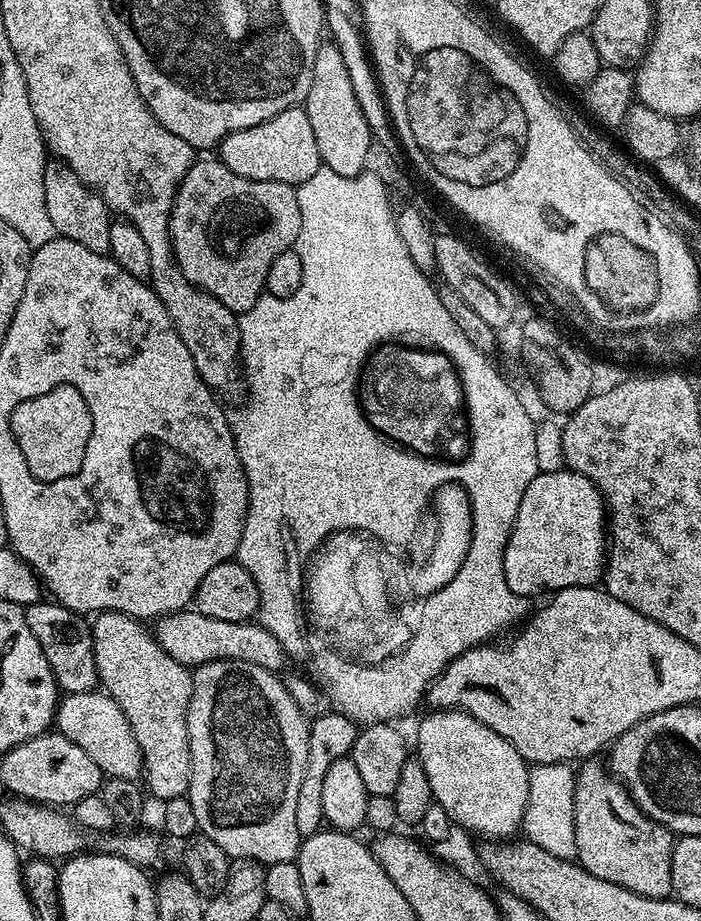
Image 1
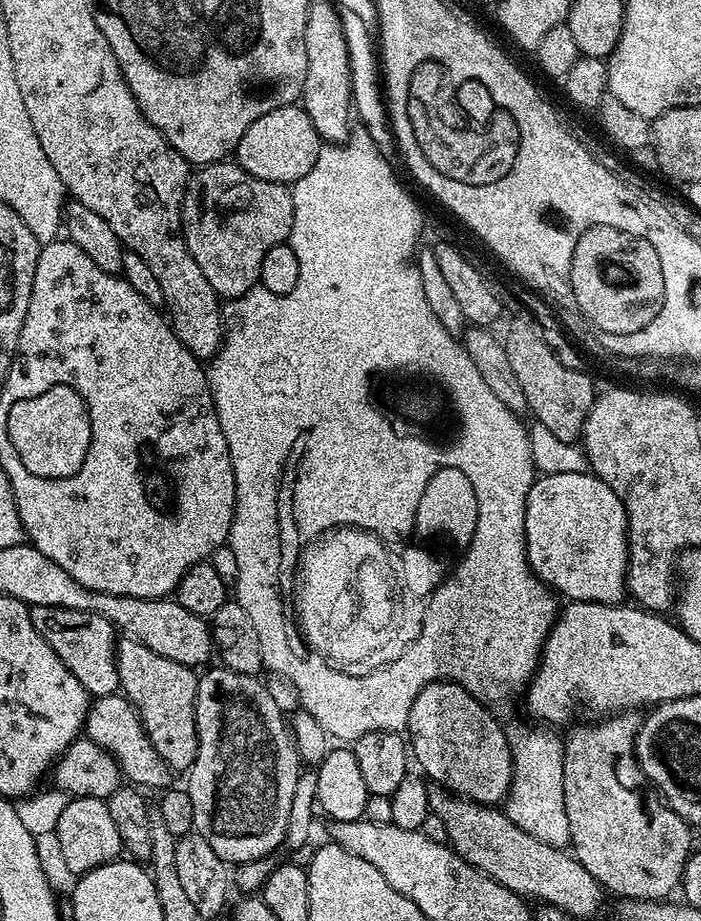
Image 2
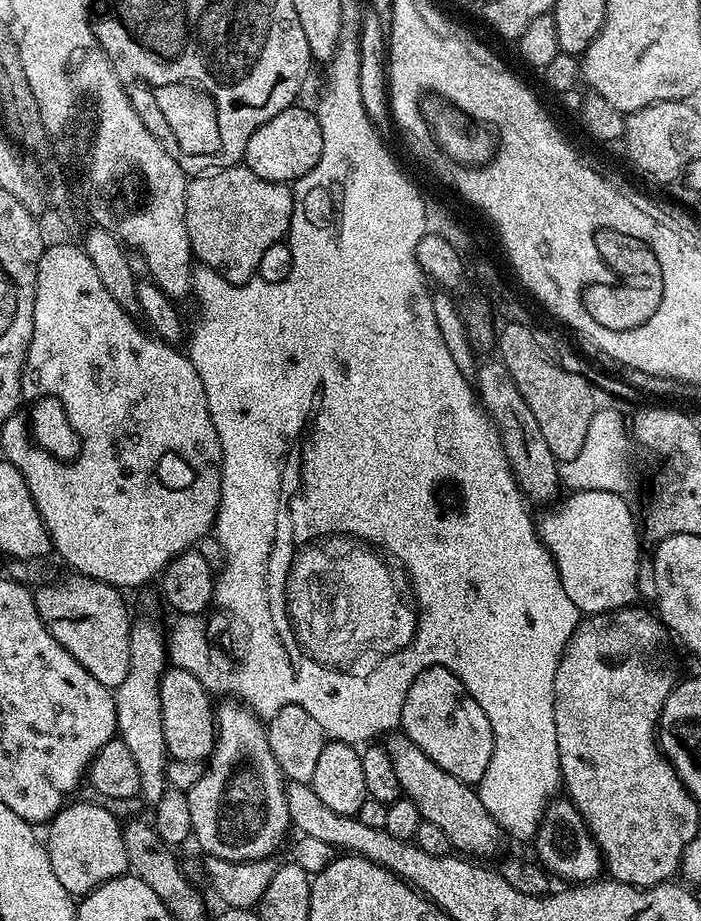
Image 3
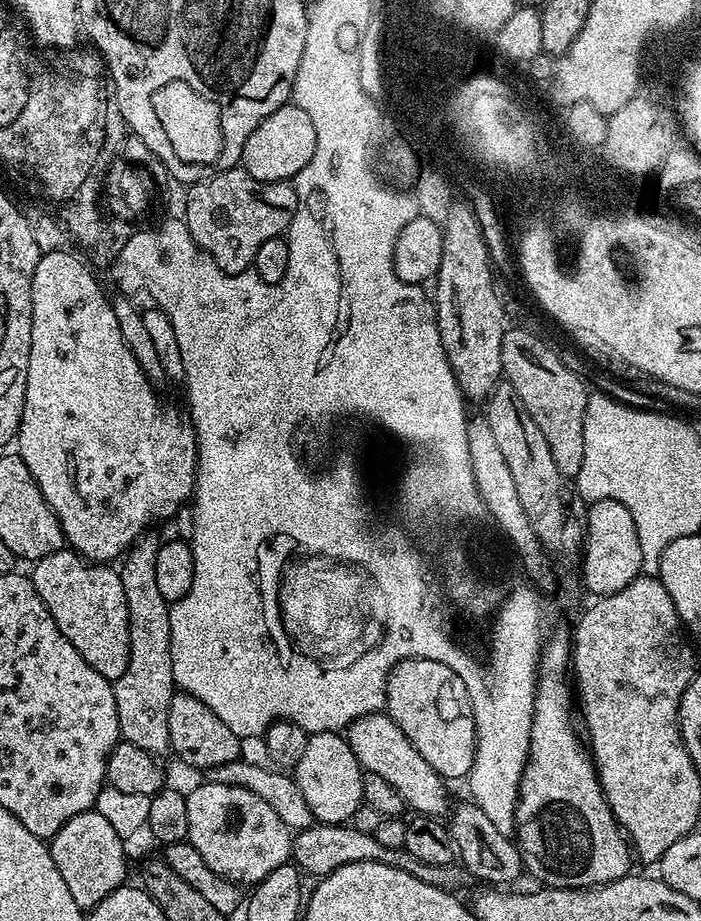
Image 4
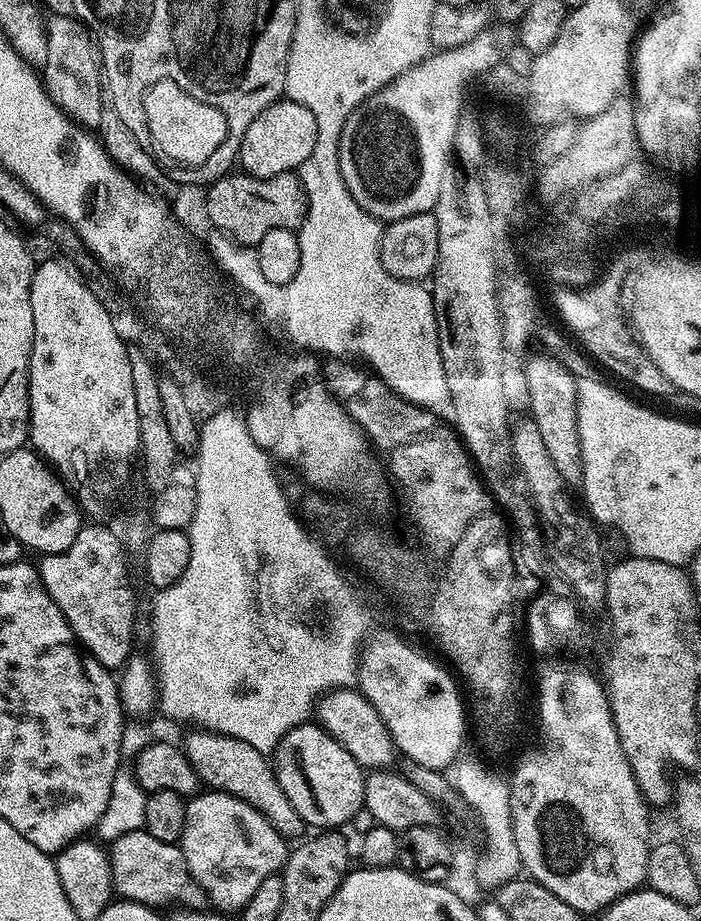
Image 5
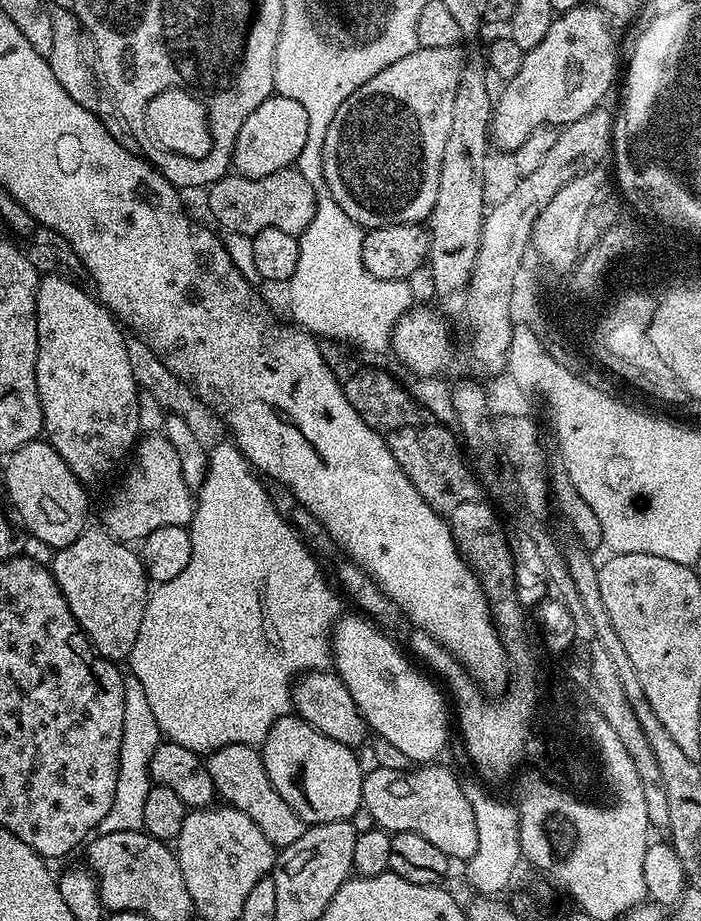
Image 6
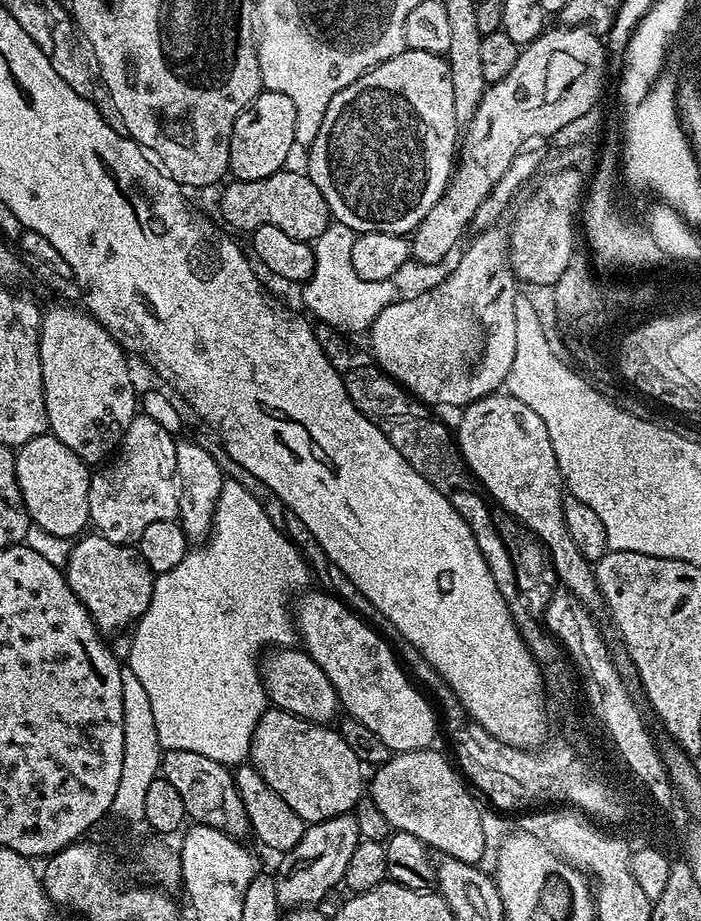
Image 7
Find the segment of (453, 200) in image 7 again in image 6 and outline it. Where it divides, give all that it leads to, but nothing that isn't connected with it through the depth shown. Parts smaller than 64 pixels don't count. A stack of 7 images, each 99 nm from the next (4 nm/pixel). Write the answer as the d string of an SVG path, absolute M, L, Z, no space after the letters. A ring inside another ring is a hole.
M581 6L579 8L572 8L569 12L561 12L557 15L555 22L550 26L549 32L546 33L546 38L542 38L542 42L538 42L538 46L534 46L530 51L524 54L524 61L522 66L518 69L518 74L506 81L501 90L500 96L495 97L494 107L492 110L492 122L490 125L490 140L499 151L505 153L516 153L519 147L526 142L527 138L536 127L544 125L563 126L566 124L573 124L578 118L582 118L586 114L590 114L594 109L601 107L604 95L612 88L612 79L616 76L616 48L618 52L618 44L612 41L613 29L610 27L605 15L595 6Z

